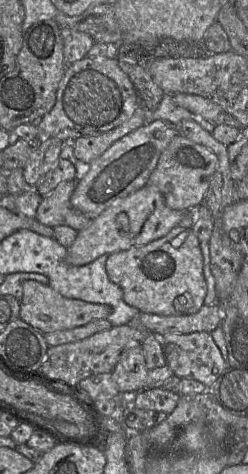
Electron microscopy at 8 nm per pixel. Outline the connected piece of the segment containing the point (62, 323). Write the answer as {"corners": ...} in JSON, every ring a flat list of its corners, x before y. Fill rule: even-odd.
{"corners":[[26,281,20,299,19,319,43,334,83,326,91,321,107,319,112,308,104,304,95,304,78,299,70,299,55,291,49,284,38,281]]}

